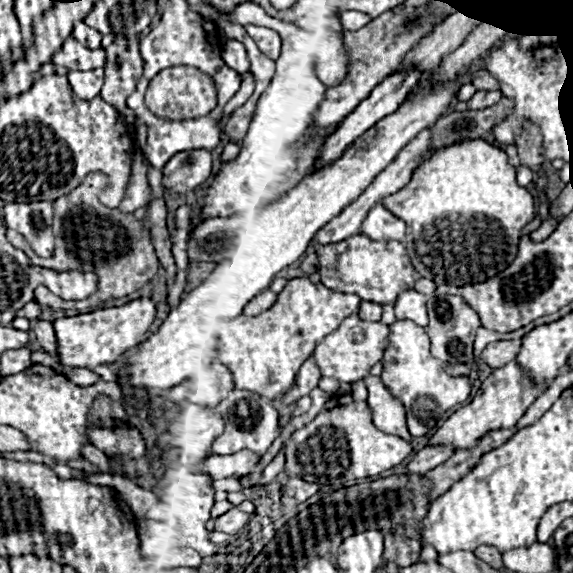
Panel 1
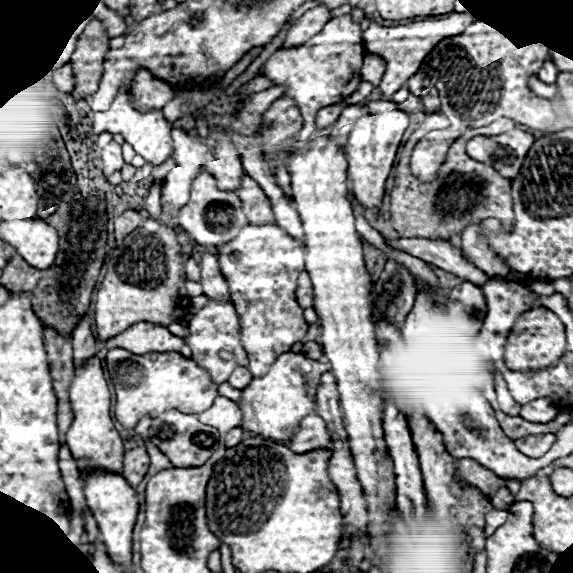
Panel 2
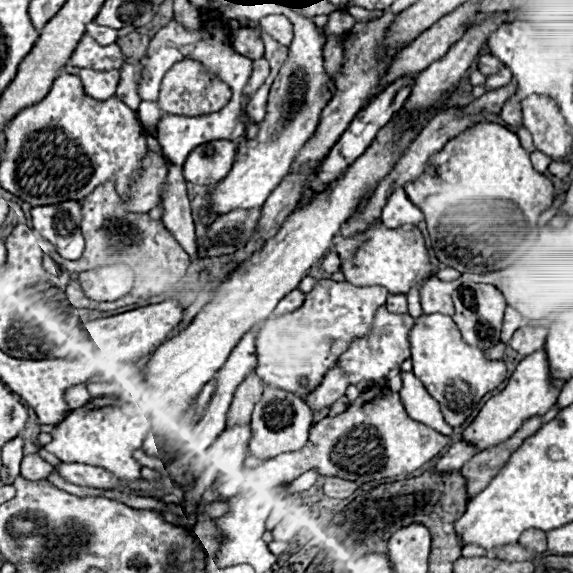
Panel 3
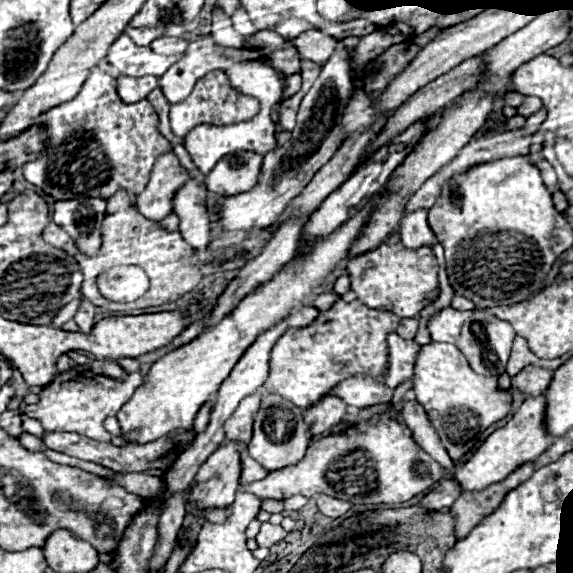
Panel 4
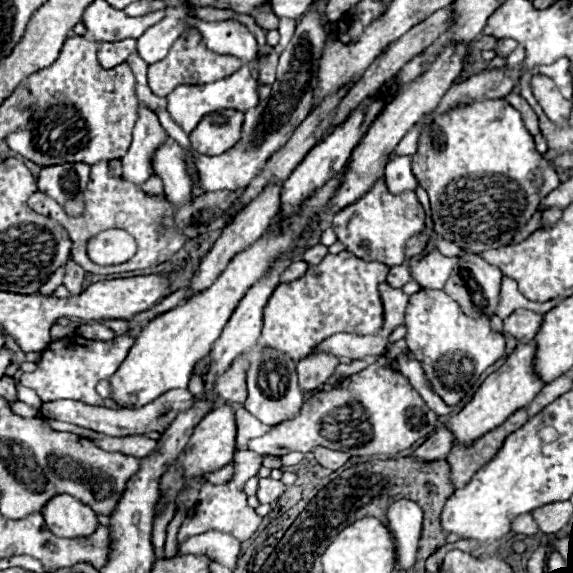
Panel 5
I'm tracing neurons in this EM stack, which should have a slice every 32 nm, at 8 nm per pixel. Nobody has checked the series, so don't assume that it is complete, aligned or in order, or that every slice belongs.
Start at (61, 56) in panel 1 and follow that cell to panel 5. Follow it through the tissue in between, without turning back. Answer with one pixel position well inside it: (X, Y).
(108, 25)

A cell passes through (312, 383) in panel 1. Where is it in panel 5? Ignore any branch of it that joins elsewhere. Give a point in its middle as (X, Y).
(313, 373)

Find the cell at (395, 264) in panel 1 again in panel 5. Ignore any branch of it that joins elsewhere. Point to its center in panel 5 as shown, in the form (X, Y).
(376, 229)

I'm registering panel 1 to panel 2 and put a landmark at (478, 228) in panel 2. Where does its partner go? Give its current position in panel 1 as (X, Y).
(112, 203)

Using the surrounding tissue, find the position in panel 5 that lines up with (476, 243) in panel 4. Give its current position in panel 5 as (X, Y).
(461, 189)

